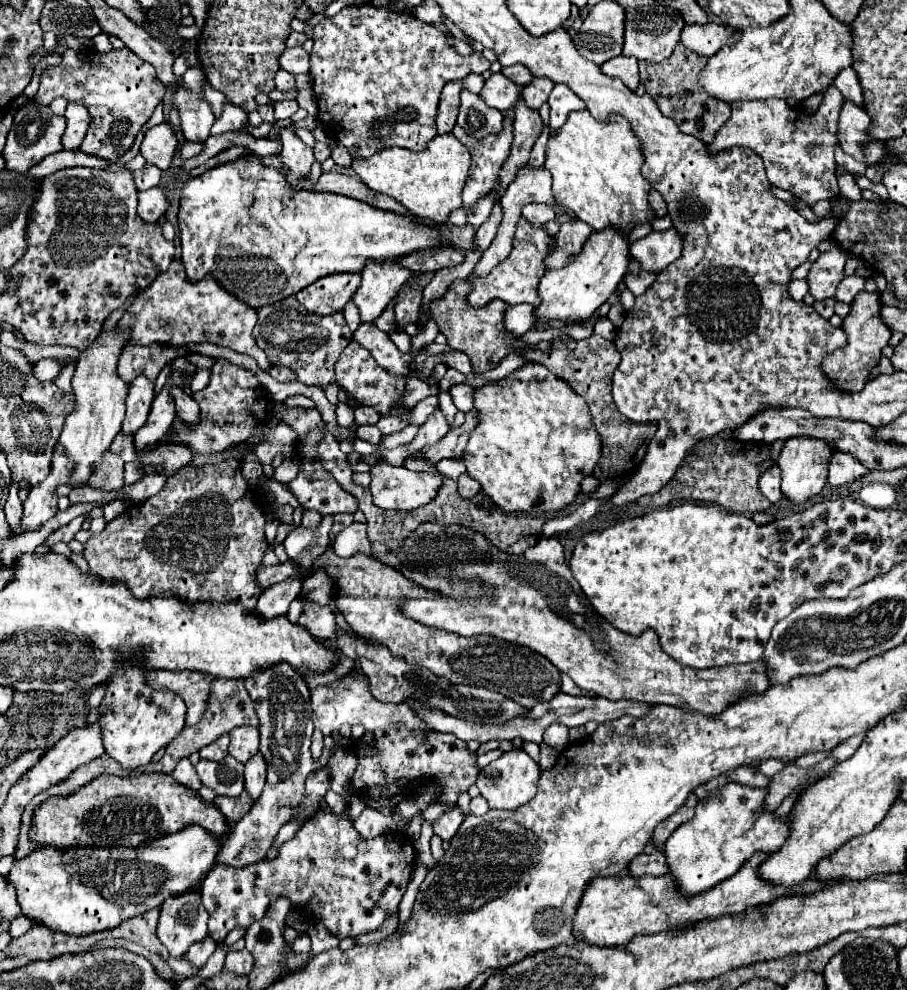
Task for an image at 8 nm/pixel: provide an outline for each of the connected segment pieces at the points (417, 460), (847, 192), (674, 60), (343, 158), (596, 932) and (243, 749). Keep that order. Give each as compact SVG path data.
M415 451L411 457L407 457L403 465L405 465L407 469L411 469L411 471L425 471L425 473L441 475L441 473L437 471L437 465L431 463L431 461L427 461L427 459L421 455L421 451Z
M841 165L837 167L837 179L839 179L839 189L841 189L841 195L851 199L851 201L863 201L863 195L861 195L861 187L857 185L855 177L849 175Z
M677 45L671 57L667 57L661 63L639 61L639 71L641 71L641 83L645 85L645 91L657 101L661 113L671 117L681 133L711 143L717 131L721 129L721 125L727 123L731 115L731 105L723 105L723 101L711 101L711 97L703 97L697 83L697 73L703 69L703 63L707 63L705 57L697 57L689 49L683 49L683 45Z
M335 143L333 149L331 149L331 157L333 157L333 161L335 161L339 167L349 167L349 165L351 165L351 155L349 155L349 151L345 149L345 145Z
M763 855L751 857L735 877L721 881L715 889L701 893L699 897L691 897L691 901L679 901L675 893L671 893L671 877L595 877L587 883L583 897L577 905L573 917L573 935L589 945L611 947L625 945L631 937L643 933L653 935L669 929L679 929L685 925L693 925L703 919L719 919L723 915L747 913L759 905L767 905L767 901L775 901L775 889L767 889L759 877L755 877L755 869L763 863Z
M237 727L229 735L229 755L241 763L247 763L259 749L259 731L255 727Z

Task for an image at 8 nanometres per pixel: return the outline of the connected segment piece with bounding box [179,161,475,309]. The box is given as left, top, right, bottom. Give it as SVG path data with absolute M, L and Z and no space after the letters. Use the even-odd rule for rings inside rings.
M233 161L227 165L219 165L207 173L203 173L201 177L189 179L183 189L181 189L181 209L179 209L179 237L181 237L181 247L183 247L183 267L187 273L189 281L201 281L205 275L213 275L215 281L229 291L231 295L235 295L239 301L247 303L253 309L283 301L295 293L299 293L301 289L305 289L307 285L311 285L313 281L331 275L331 273L357 273L359 269L363 269L367 259L375 259L375 261L389 261L419 249L427 249L427 247L441 247L441 245L453 245L457 249L469 251L475 249L473 245L473 229L429 229L421 223L415 223L411 219L405 219L403 215L395 215L395 213L385 213L381 209L375 209L367 203L361 203L357 199L345 197L345 195L335 195L335 193L319 193L319 191L307 191L307 189L299 189L297 193L291 193L293 189L287 185L287 181L283 179L281 173L277 173L275 169L267 169L263 165L259 165L259 161Z

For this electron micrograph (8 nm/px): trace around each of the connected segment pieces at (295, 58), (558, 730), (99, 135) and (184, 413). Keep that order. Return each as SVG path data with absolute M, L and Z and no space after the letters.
M303 47L285 49L283 55L279 57L279 65L293 75L309 73L309 53Z
M553 723L553 725L549 725L549 729L545 731L543 739L545 739L545 743L551 745L553 749L561 751L561 749L565 749L567 743L569 743L567 733L569 733L569 729L567 729L565 725L557 725L557 723Z
M127 47L111 49L109 53L99 53L95 49L83 49L83 51L67 49L61 53L59 65L47 67L41 73L35 103L49 105L57 97L67 99L69 101L65 111L67 127L61 137L63 149L79 151L83 143L81 151L107 159L107 157L119 157L133 145L135 135L139 133L143 123L151 117L155 107L161 103L163 95L165 95L165 85L157 79L153 65L131 53L131 49Z
M171 387L171 397L173 397L175 405L177 405L177 415L183 421L187 421L191 425L195 419L199 419L199 407L195 405L195 401L183 389Z

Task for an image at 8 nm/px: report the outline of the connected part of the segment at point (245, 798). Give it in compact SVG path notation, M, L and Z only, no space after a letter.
M241 793L239 797L215 797L215 805L217 805L217 809L223 813L223 817L225 817L225 821L227 821L227 825L229 825L229 829L233 829L233 825L237 823L237 821L241 821L249 811L251 811L251 807L253 807L253 799L249 797L249 793Z

